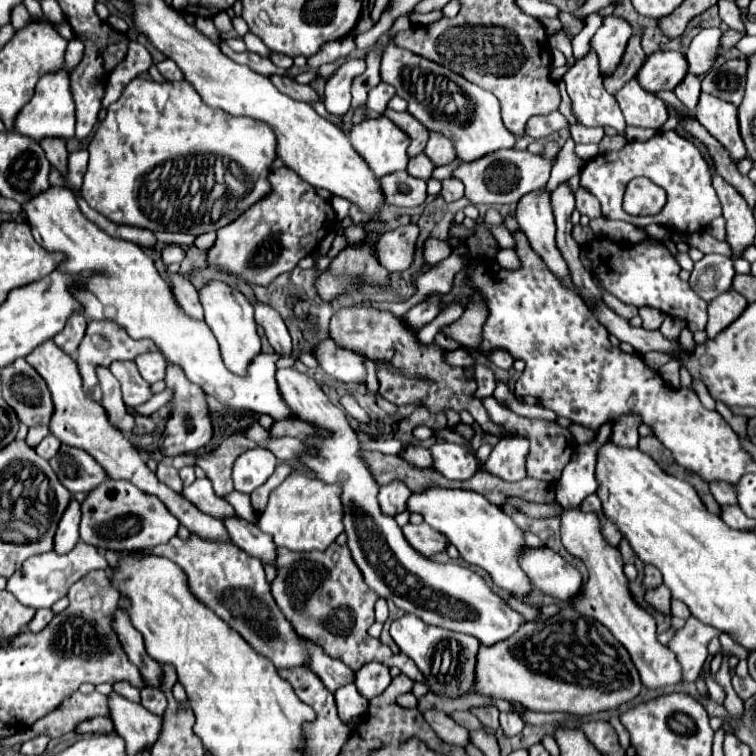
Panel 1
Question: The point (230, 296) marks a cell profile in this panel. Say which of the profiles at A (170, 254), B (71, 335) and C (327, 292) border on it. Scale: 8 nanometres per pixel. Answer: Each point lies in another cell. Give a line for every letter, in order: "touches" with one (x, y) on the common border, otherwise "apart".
A: apart
B: apart
C: apart

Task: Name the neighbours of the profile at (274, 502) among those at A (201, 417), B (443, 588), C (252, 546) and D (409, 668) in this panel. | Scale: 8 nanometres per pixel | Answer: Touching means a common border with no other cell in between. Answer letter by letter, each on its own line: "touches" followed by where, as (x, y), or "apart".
A: apart
B: touches (339, 497)
C: touches (267, 534)
D: touches (305, 551)

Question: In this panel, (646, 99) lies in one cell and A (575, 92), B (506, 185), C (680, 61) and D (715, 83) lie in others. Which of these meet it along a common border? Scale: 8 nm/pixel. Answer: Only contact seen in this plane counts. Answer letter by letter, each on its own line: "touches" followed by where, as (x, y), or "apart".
A: touches (620, 110)
B: apart
C: touches (643, 87)
D: apart

